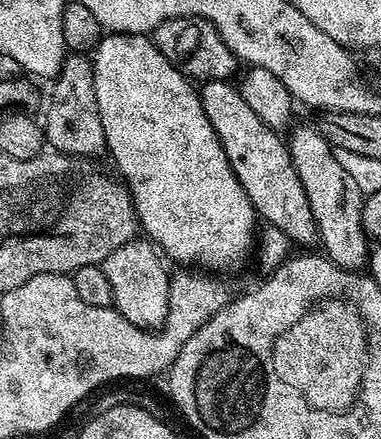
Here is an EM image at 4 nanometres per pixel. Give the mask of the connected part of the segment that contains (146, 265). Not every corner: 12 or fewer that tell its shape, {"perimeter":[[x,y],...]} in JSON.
{"perimeter":[[148,239],[101,262],[112,308],[140,329],[167,319],[171,273]]}

